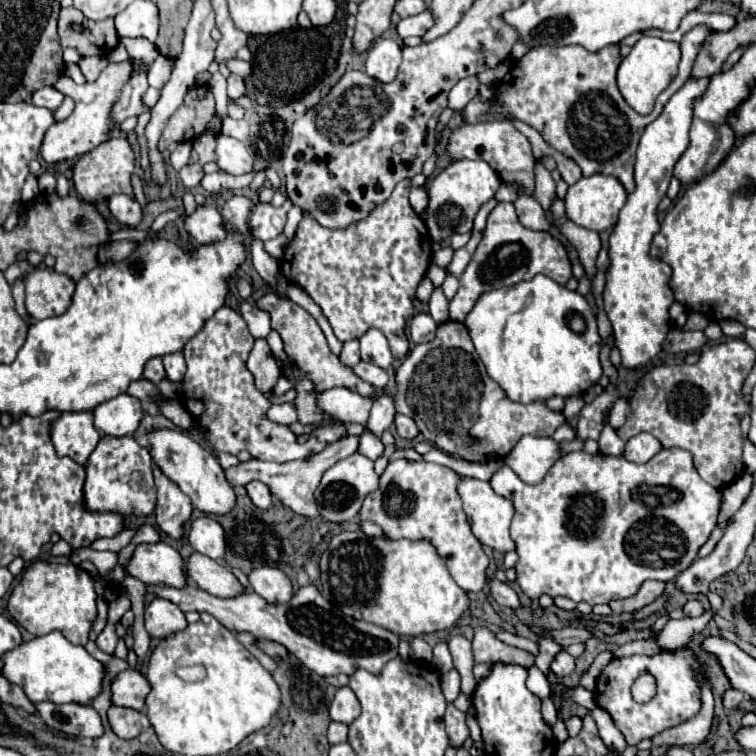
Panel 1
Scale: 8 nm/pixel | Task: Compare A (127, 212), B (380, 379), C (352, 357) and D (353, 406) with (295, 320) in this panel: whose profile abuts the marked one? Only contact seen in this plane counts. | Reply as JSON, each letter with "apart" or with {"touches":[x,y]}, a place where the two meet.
{"A":"apart","B":{"touches":[363,379]},"C":{"touches":[344,364]},"D":{"touches":[350,389]}}

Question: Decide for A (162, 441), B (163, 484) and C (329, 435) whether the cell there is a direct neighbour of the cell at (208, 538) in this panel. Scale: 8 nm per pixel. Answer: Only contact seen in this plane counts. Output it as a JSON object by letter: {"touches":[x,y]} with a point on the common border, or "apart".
{"A":{"touches":[208,514]},"B":{"touches":[187,525]},"C":"apart"}

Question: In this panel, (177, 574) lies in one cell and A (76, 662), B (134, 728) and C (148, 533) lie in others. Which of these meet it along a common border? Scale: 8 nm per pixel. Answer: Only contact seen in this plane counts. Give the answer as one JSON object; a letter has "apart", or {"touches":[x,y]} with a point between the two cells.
{"A":"apart","B":"apart","C":{"touches":[148,542]}}

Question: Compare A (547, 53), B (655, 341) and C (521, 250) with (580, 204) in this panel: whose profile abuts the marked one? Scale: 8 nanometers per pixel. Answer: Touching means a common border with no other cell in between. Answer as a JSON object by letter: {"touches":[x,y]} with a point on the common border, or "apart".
{"A":{"touches":[609,174]},"B":{"touches":[620,212]},"C":"apart"}

